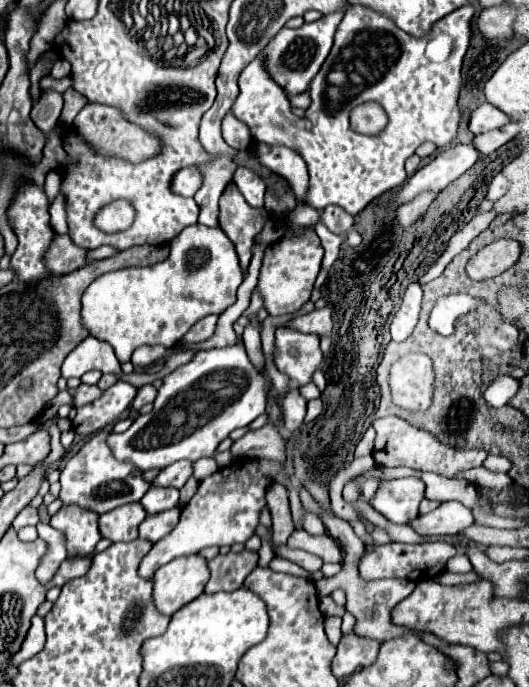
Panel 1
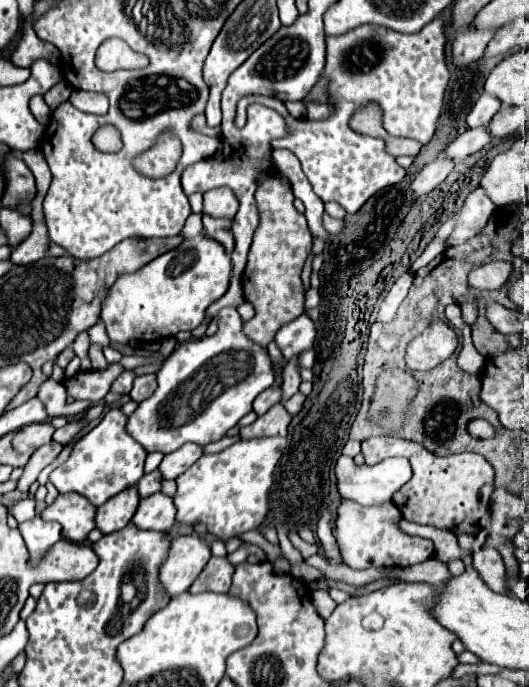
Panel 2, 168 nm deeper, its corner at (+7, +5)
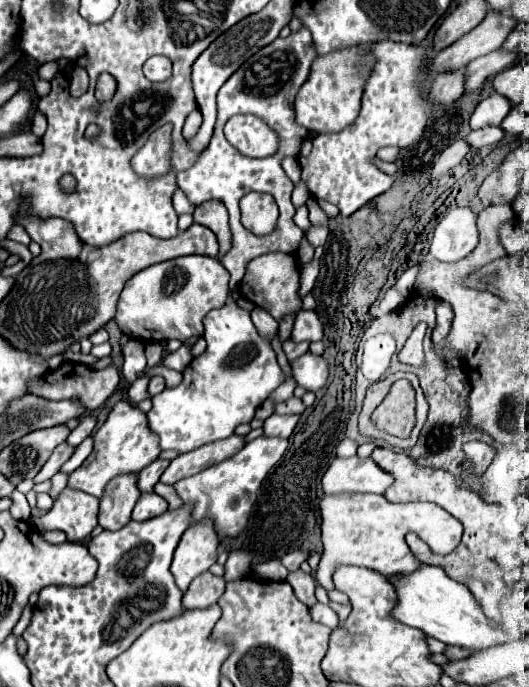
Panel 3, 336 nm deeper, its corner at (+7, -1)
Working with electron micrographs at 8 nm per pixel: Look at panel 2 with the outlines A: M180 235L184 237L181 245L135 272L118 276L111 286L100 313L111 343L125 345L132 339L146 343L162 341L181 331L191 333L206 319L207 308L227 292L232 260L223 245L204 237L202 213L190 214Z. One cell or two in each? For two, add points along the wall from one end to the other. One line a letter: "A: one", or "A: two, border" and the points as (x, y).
A: one

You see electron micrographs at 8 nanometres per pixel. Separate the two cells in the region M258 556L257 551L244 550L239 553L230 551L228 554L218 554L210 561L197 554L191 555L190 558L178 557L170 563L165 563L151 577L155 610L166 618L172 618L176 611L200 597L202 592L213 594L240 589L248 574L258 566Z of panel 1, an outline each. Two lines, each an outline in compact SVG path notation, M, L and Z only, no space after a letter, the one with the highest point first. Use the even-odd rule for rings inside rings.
M230 551L228 554L218 554L207 561L210 576L204 592L213 594L240 589L248 574L258 566L258 556L257 551Z
M199 554L165 563L151 577L155 610L172 618L176 611L202 595L209 576L207 560Z

